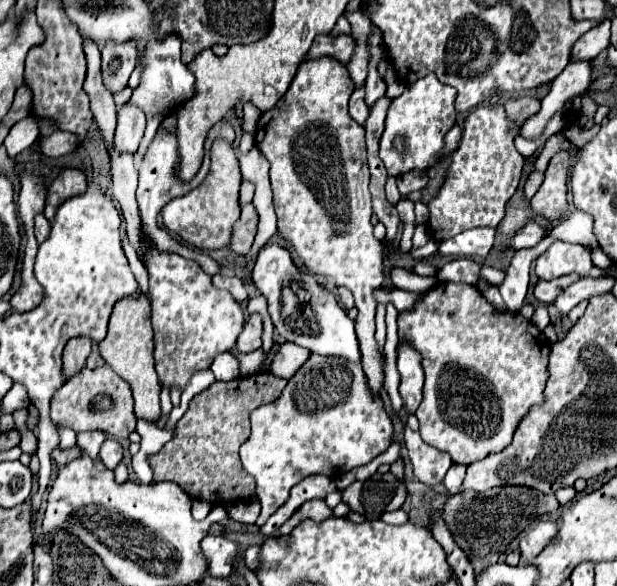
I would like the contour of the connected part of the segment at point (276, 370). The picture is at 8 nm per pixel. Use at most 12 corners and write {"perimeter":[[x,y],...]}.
{"perimeter":[[285,341],[269,371],[289,379],[309,357],[307,349]]}

